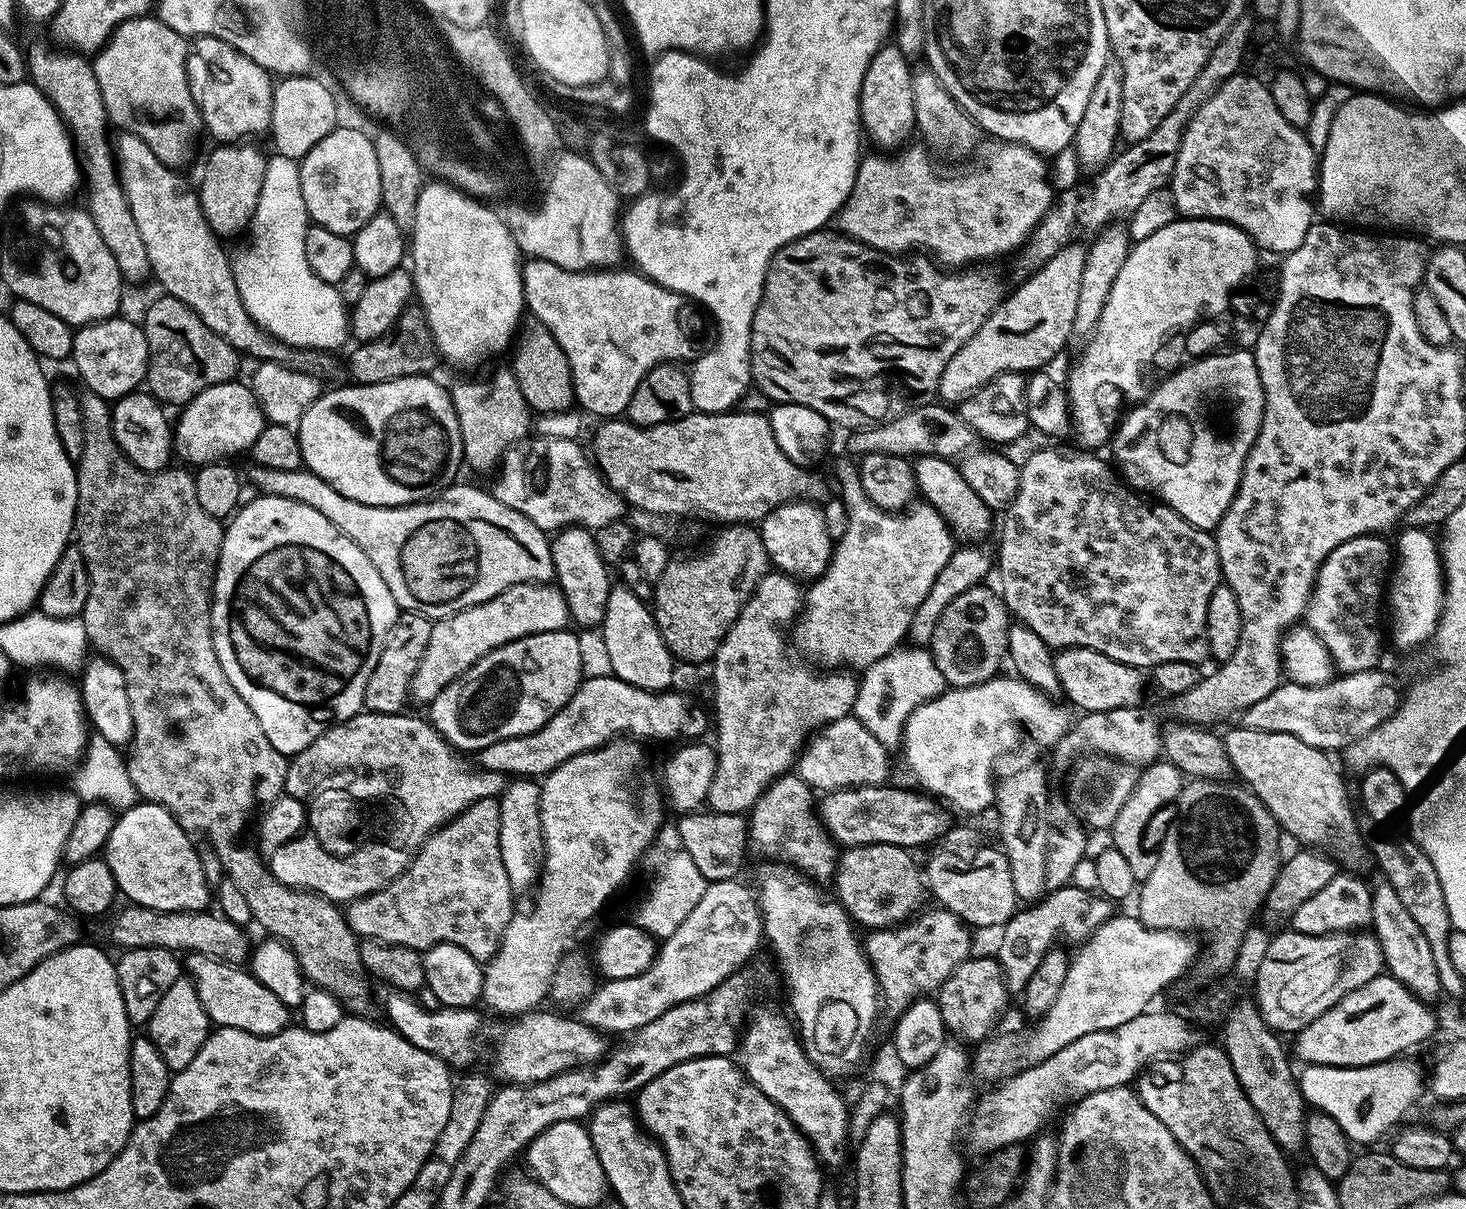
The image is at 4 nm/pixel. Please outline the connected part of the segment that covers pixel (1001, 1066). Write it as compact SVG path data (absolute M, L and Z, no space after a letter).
M1114 914L1071 957L1058 996L1041 1015L1040 1026L1017 1036L992 1034L979 1041L980 1049L974 1052L975 1075L977 1072L984 1080L1000 1082L1026 1066L1040 1064L1081 1036L1116 1028L1143 1014L1160 990L1196 962L1200 944L1194 939L1191 933L1148 928L1132 914Z

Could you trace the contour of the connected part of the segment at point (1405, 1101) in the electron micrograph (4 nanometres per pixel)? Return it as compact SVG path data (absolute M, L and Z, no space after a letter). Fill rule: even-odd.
M1399 1056L1392 1060L1383 1060L1382 1063L1374 1063L1366 1067L1338 1067L1336 1072L1340 1072L1340 1084L1336 1088L1328 1088L1324 1096L1320 1096L1320 1104L1324 1104L1324 1113L1328 1117L1344 1116L1348 1108L1344 1104L1356 1104L1356 1116L1364 1112L1360 1104L1372 1104L1372 1108L1380 1108L1376 1116L1380 1116L1380 1124L1372 1128L1372 1138L1381 1141L1384 1136L1380 1128L1388 1124L1388 1120L1397 1127L1405 1116L1406 1112L1417 1102L1426 1088L1426 1074L1422 1072L1421 1066L1410 1056Z

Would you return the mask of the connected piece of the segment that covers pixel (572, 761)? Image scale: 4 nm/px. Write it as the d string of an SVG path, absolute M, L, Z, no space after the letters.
M617 738L593 752L583 752L562 762L562 766L543 777L540 784L540 817L544 835L544 862L530 895L524 898L529 900L521 904L519 901L515 905L498 950L483 965L482 1004L496 1012L492 1014L515 1018L524 1012L539 1009L543 1005L540 1003L549 999L554 970L570 948L568 939L579 930L580 924L603 910L604 903L619 890L644 847L655 838L664 820L665 805L659 791L644 792L636 797L632 779L640 764L639 747L641 745L635 739Z

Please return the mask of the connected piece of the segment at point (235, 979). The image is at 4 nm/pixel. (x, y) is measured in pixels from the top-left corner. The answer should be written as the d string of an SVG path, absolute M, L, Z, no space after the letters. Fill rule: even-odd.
M190 952L186 956L186 972L196 987L209 1021L216 1028L246 1030L255 1036L273 1036L289 1027L289 1008L282 998L278 998L278 994L274 994L274 990L266 990L266 986L262 986L262 982L258 982L251 971L206 954Z

